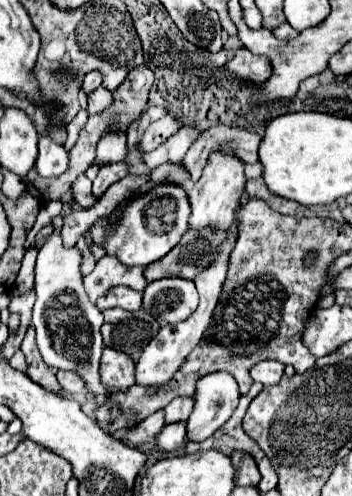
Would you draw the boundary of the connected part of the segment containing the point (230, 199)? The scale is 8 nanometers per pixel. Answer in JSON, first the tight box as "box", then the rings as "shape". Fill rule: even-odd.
{"box":[188,152,244,230],"shape":[[[214,152],[210,156],[208,166],[204,168],[200,180],[188,190],[192,214],[190,214],[190,228],[214,228],[214,230],[228,230],[234,220],[234,210],[240,204],[240,196],[244,194],[244,164],[238,158],[224,156],[222,152]]]}

